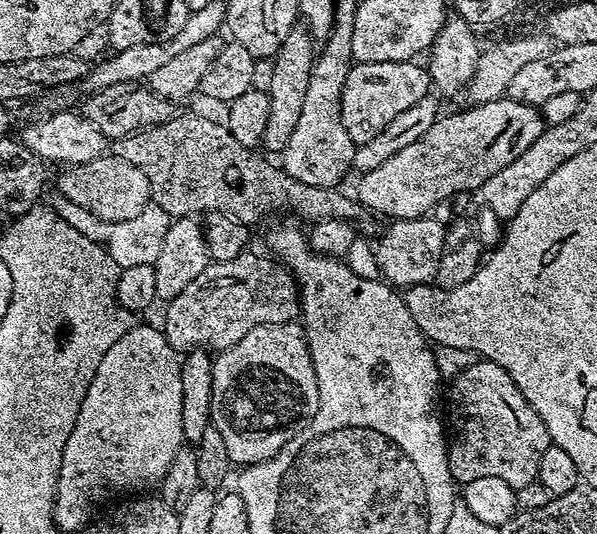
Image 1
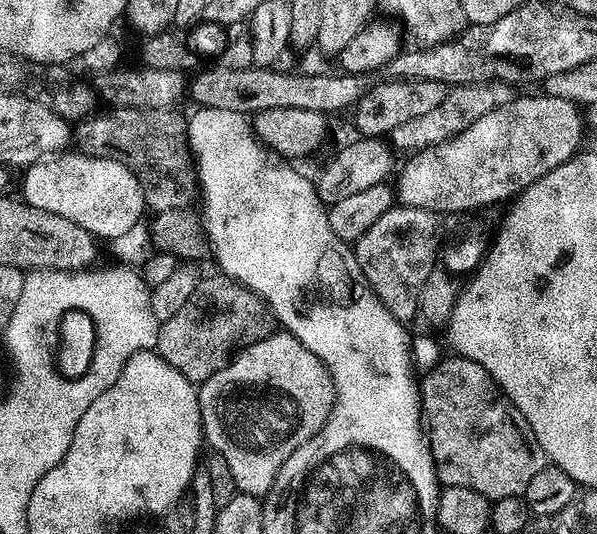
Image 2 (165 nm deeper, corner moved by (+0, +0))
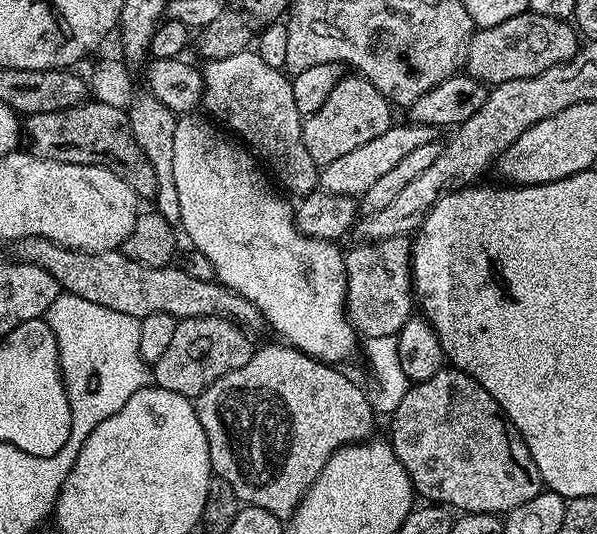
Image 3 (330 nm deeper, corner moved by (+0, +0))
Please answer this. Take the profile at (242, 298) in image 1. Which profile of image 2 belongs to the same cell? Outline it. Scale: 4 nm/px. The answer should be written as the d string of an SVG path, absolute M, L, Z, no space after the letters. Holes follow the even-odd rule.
M223 275L208 276L205 280L203 277L197 283L182 310L161 323L154 349L182 378L197 386L225 368L237 352L254 342L262 342L262 338L274 331L273 314L262 297L233 280L231 275Z

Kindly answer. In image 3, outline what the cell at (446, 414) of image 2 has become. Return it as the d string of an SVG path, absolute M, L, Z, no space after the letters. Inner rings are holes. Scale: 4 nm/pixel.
M446 366L434 378L412 384L396 412L390 416L392 436L390 443L398 462L412 479L413 489L425 496L425 501L465 512L513 512L522 502L530 502L542 490L542 481L534 458L522 438L522 434L510 422L510 418L490 398L490 394L474 378L458 369Z

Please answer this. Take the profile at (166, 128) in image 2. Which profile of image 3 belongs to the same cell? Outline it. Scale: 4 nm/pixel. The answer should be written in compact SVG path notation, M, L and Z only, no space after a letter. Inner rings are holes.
M85 102L66 110L27 117L23 121L22 132L33 156L67 164L97 164L118 174L118 178L122 178L122 182L126 182L141 201L155 201L158 178L154 178L154 166L150 166L150 158L142 154L130 130L125 109Z

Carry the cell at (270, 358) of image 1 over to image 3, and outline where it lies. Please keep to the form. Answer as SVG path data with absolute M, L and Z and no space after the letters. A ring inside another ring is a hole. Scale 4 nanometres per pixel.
M287 342L257 347L246 366L218 378L195 401L206 434L212 471L234 490L245 505L291 517L308 487L339 448L359 444L373 435L374 411L369 393L363 392L339 367L315 360Z

